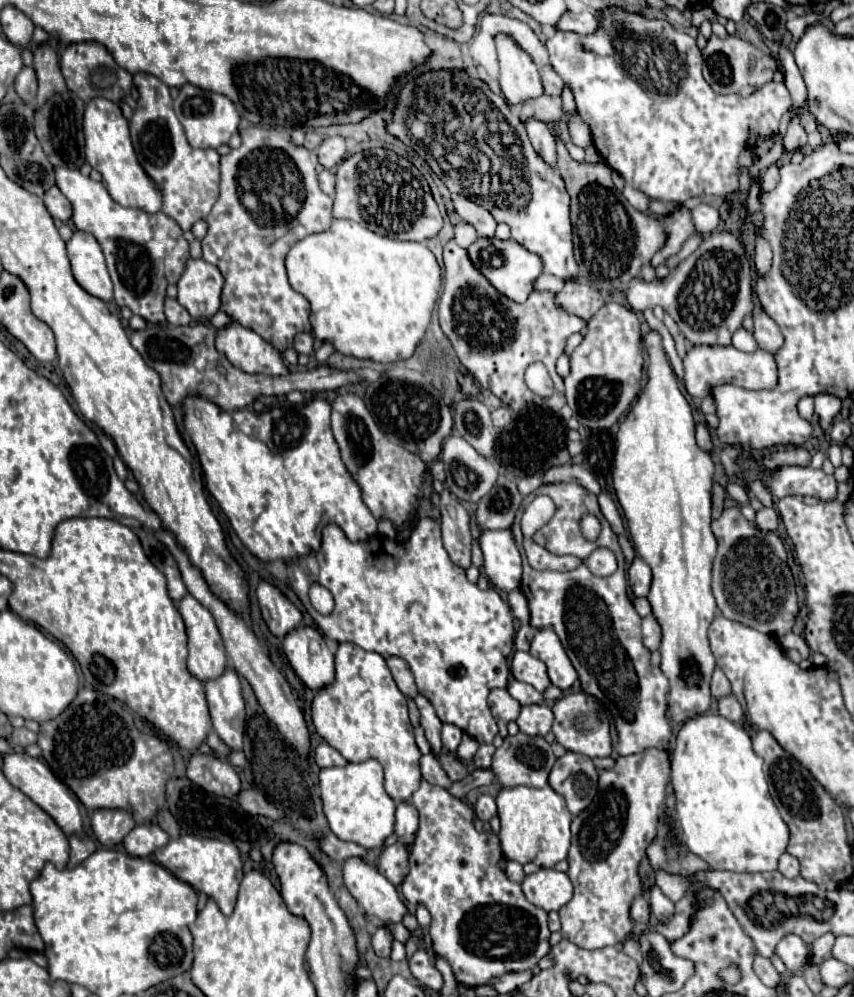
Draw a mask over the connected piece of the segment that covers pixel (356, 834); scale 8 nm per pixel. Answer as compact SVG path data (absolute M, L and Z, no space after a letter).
M366 760L342 768L322 768L320 792L330 830L340 840L356 842L358 846L374 850L380 848L384 840L394 832L396 802L384 790L384 774L378 760Z

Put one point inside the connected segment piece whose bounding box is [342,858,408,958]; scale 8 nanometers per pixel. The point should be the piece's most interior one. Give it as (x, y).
(381, 902)

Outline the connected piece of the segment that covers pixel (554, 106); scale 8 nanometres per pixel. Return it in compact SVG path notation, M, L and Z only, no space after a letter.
M546 94L536 100L526 100L520 110L520 120L528 122L532 118L546 124L558 122L562 118L562 100L558 96L546 96Z

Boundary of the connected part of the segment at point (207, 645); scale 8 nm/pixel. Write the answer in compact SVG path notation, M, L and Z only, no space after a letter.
M186 594L180 602L178 602L178 612L186 624L186 634L188 634L188 670L200 680L200 682L206 682L206 680L212 680L212 678L218 678L228 660L226 660L226 650L224 650L224 642L220 638L220 632L216 628L216 622L210 614L208 608L204 608L192 594Z

